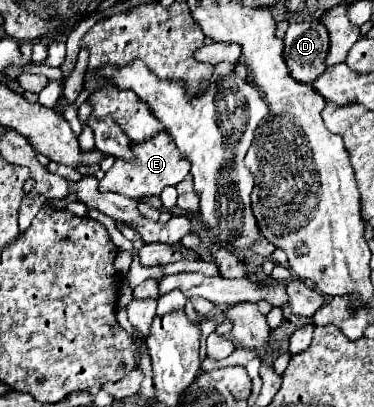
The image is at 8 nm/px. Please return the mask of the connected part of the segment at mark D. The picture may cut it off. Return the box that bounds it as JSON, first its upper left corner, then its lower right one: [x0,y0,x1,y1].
[284,22,330,84]

